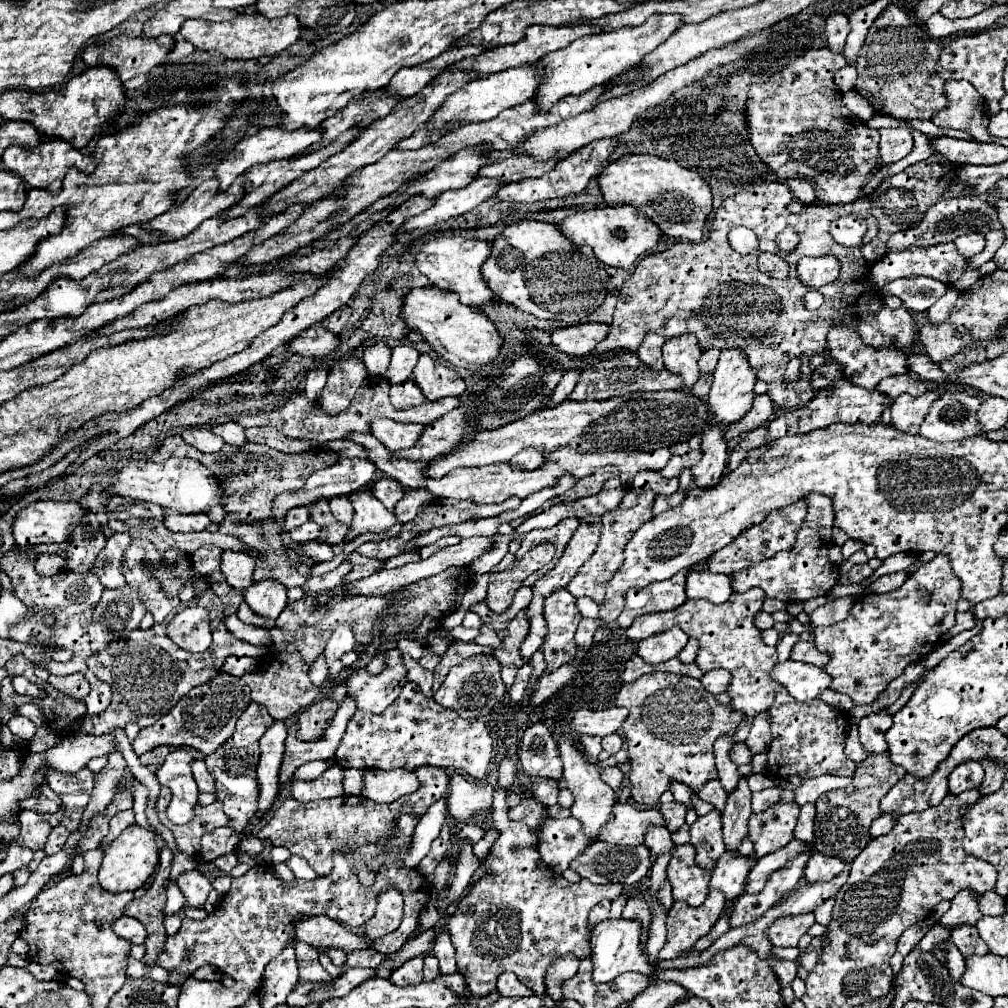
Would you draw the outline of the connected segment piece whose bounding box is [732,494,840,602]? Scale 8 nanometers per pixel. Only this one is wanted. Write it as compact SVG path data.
M810 494L808 498L808 514L802 530L798 532L796 544L790 552L778 552L774 558L768 558L760 564L754 564L738 574L734 574L732 586L736 592L746 592L752 586L760 586L768 598L794 602L794 600L810 600L828 594L828 590L840 578L840 568L828 560L828 550L832 546L832 526L834 526L834 512L830 500L822 494Z

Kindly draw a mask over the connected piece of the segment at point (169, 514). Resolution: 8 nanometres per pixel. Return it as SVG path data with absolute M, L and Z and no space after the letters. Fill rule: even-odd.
M166 510L166 526L172 532L202 532L210 524L210 518L206 514L174 514L172 510Z

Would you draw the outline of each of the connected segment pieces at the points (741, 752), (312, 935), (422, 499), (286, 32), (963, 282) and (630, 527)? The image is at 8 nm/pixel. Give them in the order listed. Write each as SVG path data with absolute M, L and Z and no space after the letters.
M734 744L732 758L734 758L734 764L736 764L736 766L750 764L750 760L752 760L752 752L748 750L748 746L746 746L746 744Z
M328 916L298 918L294 922L294 930L298 940L308 942L316 948L340 948L344 952L372 948L372 944L366 942L362 936L354 934L350 928L338 924L336 920L330 920Z
M410 490L410 492L406 492L406 498L402 498L402 502L398 502L396 520L400 524L406 524L406 522L414 520L428 504L430 504L428 490Z
M262 14L256 16L238 16L232 22L222 24L210 24L206 20L186 20L180 28L180 34L184 40L192 42L198 50L216 50L224 58L230 60L248 60L248 58L260 58L260 56L272 56L276 52L282 52L290 44L294 44L300 36L300 22L296 16L284 16L284 18L266 18Z
M974 270L974 272L964 272L964 274L958 278L958 282L952 284L952 288L956 288L958 292L964 292L964 290L968 290L978 278L980 278L980 272L978 272L978 270Z
M628 486L626 496L622 499L618 508L614 508L612 512L602 516L602 532L600 532L600 542L596 552L592 554L590 560L586 560L582 564L582 568L578 570L578 574L570 580L570 584L566 586L570 590L570 594L574 594L576 598L580 596L588 596L594 598L598 604L604 598L604 588L606 582L610 580L610 574L614 574L614 570L618 570L618 566L622 566L622 552L626 542L632 538L632 534L644 524L653 518L652 508L656 498L654 492L636 492Z

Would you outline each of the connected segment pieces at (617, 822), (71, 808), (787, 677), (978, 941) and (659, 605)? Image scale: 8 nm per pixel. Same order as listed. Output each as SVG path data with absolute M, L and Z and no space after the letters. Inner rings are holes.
M616 804L610 822L602 828L600 838L610 844L636 846L644 842L644 828L650 824L664 826L664 816L656 808L632 808L632 804Z
M88 768L80 770L78 774L50 774L48 786L64 804L64 820L60 826L52 828L46 842L46 854L54 854L54 850L62 848L62 842L66 842L68 834L78 830L82 810L86 808L94 788L94 774Z
M786 660L774 666L772 680L780 682L794 698L806 702L818 698L832 684L832 678L820 668L804 662Z
M958 926L952 934L950 934L950 940L952 944L962 952L964 958L972 956L972 954L978 954L978 956L984 956L988 954L988 946L982 942L982 938L978 936L978 930L974 926Z
M676 574L674 578L654 582L646 588L631 588L625 594L625 606L622 614L618 616L618 624L622 628L628 628L636 616L642 616L646 612L664 612L664 610L674 610L680 604L686 602L684 594L684 584L686 584L686 574Z

